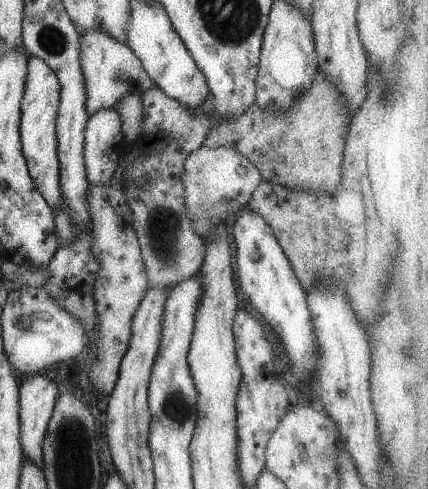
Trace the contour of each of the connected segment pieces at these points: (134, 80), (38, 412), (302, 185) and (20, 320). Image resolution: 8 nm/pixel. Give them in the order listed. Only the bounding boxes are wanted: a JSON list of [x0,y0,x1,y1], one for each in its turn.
[[79,29,154,114],[18,376,61,466],[205,72,350,195],[1,286,87,374]]

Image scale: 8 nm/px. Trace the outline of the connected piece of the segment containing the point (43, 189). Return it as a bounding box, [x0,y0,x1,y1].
[18,57,62,214]

